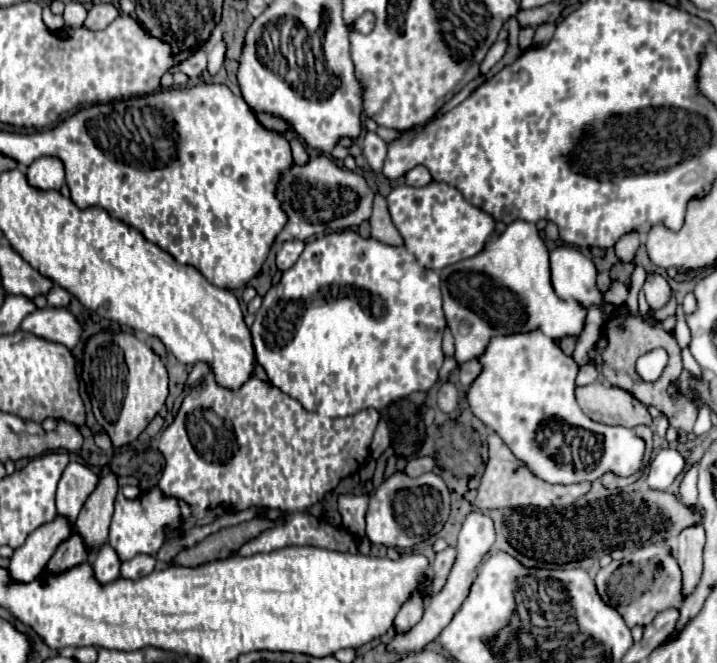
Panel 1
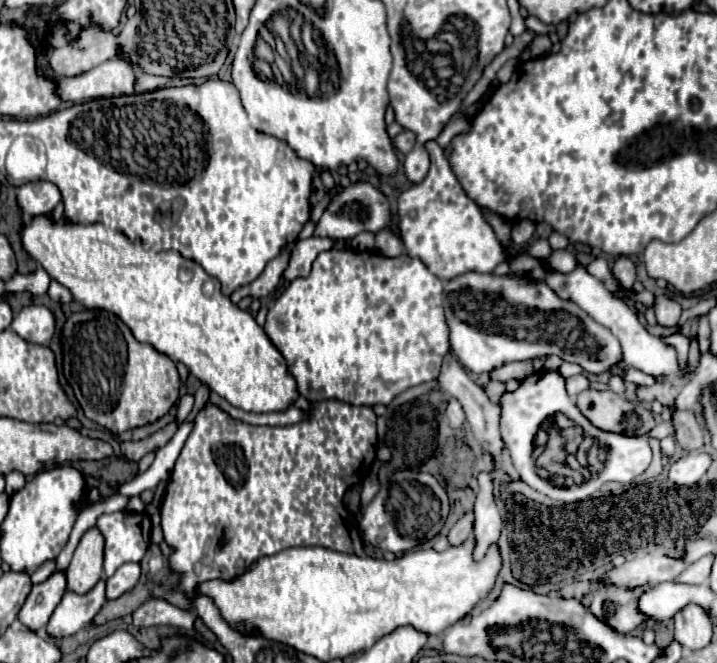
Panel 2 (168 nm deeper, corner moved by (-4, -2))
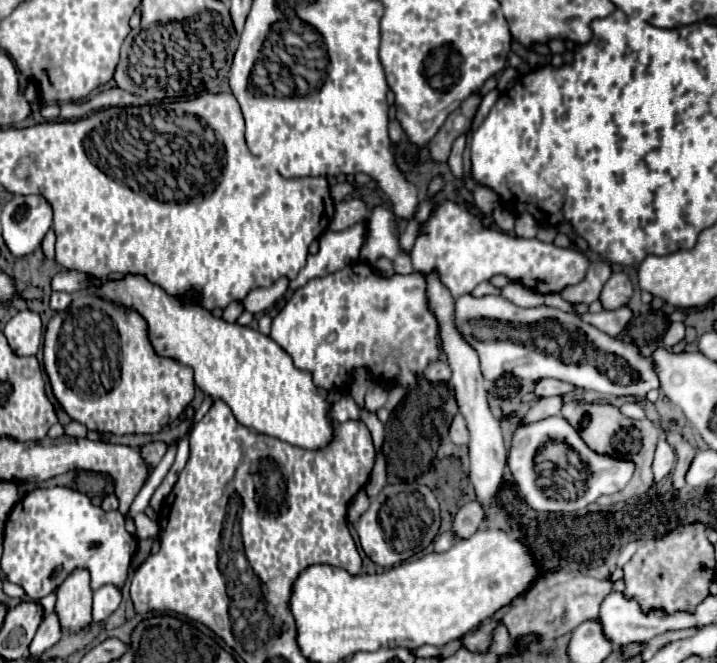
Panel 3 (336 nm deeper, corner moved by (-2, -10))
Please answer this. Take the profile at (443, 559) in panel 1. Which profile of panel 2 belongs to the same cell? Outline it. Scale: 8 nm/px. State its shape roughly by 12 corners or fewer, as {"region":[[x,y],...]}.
{"region":[[474,512],[452,526],[448,540],[460,544],[474,532]]}

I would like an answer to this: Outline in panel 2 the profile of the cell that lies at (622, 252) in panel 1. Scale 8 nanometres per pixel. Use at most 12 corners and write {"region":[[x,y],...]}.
{"region":[[628,258],[614,262],[612,274],[624,288],[632,288],[636,268]]}

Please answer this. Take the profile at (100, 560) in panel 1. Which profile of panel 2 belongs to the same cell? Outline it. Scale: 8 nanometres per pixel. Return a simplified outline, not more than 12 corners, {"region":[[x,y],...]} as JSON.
{"region":[[104,578],[84,598],[66,592],[46,634],[68,638],[104,604]]}

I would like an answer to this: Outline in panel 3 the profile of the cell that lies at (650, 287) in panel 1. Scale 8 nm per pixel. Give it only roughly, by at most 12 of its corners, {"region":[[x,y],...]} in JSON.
{"region":[[672,322],[662,342],[672,348],[684,338],[684,324]]}

